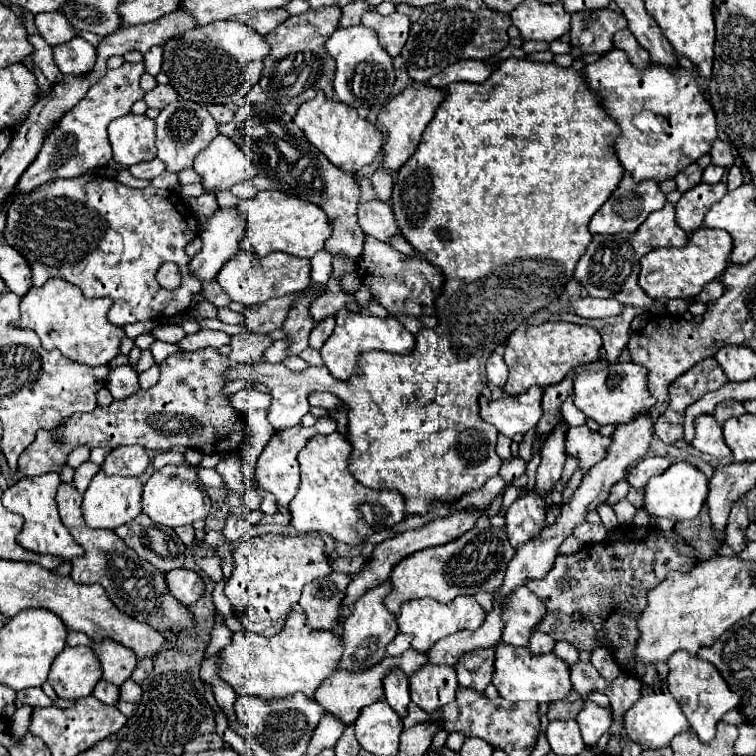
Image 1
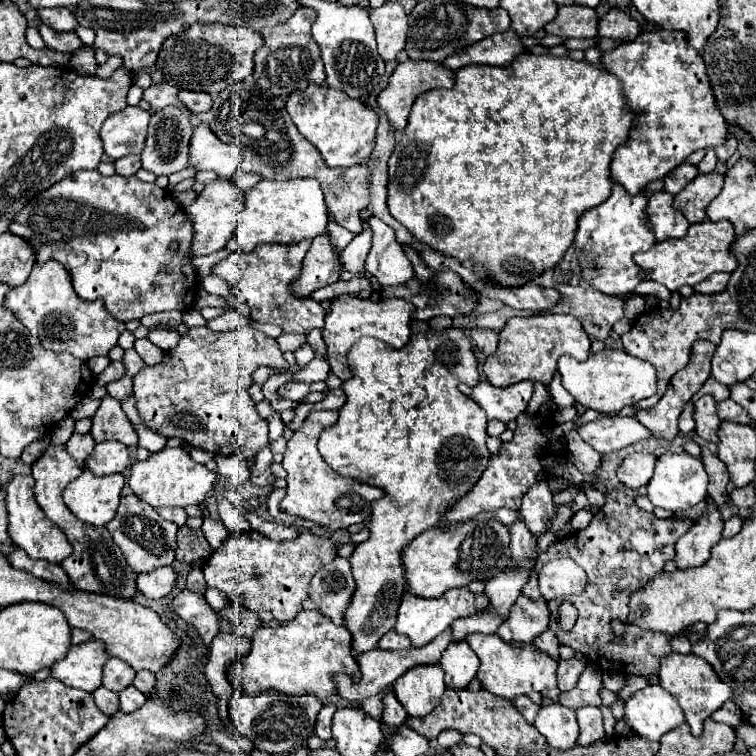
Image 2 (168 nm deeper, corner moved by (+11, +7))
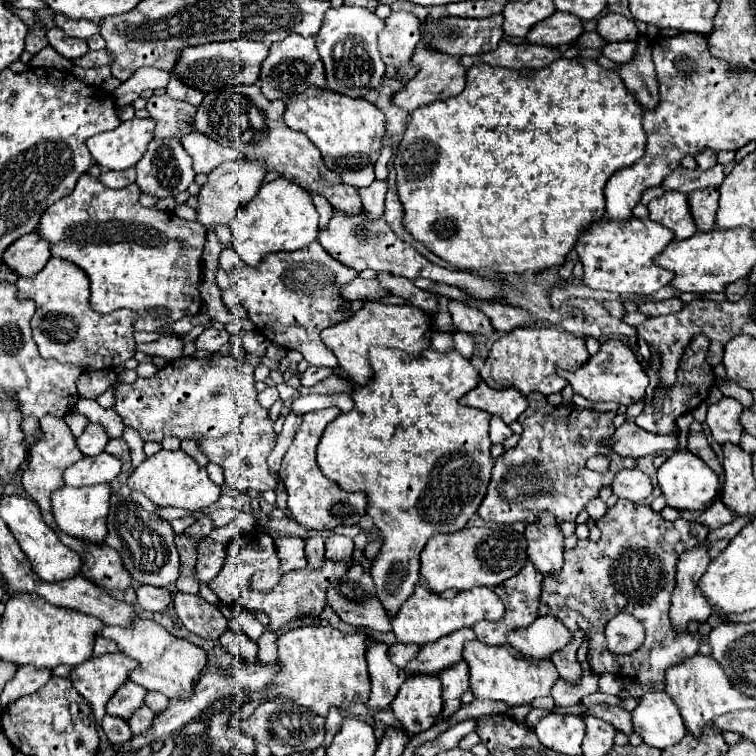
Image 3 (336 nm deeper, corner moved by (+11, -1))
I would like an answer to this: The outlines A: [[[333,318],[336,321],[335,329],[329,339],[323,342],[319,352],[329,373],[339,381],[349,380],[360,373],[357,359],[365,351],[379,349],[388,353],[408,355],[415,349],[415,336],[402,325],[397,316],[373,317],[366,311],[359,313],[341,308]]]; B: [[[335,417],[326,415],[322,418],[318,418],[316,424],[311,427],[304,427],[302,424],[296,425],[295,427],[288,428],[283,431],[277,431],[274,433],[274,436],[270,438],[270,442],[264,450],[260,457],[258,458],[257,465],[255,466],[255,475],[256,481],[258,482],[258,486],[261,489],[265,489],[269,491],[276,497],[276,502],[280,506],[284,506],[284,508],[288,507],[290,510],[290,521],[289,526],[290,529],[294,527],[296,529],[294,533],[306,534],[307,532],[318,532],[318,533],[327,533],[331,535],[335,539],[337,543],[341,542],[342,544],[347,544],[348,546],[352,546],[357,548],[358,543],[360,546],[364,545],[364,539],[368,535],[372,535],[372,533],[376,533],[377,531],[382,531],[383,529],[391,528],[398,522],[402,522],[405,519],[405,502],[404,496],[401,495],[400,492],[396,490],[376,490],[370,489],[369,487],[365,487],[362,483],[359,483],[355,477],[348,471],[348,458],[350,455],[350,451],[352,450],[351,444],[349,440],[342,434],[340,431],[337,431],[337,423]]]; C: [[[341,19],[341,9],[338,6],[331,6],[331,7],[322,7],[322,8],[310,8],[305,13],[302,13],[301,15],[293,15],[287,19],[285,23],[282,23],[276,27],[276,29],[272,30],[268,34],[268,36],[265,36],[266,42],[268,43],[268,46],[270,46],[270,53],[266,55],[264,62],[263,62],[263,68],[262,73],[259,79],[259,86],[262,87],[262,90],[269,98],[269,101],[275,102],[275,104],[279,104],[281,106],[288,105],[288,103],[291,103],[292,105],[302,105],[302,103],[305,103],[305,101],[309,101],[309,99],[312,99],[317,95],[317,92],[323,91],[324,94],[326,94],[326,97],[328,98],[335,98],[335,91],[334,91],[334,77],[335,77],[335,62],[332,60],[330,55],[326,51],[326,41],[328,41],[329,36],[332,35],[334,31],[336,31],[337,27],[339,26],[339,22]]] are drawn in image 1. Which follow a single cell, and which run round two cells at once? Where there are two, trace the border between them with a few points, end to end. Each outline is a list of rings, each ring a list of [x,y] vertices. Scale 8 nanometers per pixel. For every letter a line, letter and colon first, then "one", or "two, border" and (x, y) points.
A: one
B: two, border (336, 431), (314, 434), (297, 453), (300, 481), (288, 503), (289, 507)
C: one

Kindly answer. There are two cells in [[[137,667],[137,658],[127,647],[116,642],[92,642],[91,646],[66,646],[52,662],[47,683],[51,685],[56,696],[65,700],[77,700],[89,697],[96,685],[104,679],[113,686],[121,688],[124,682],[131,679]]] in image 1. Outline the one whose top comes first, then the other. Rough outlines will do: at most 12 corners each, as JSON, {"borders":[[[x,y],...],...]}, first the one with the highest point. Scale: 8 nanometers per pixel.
{"borders":[[[92,642],[105,681],[121,688],[137,667],[132,651]],[[66,646],[47,683],[65,700],[89,697],[103,679],[93,646]]]}

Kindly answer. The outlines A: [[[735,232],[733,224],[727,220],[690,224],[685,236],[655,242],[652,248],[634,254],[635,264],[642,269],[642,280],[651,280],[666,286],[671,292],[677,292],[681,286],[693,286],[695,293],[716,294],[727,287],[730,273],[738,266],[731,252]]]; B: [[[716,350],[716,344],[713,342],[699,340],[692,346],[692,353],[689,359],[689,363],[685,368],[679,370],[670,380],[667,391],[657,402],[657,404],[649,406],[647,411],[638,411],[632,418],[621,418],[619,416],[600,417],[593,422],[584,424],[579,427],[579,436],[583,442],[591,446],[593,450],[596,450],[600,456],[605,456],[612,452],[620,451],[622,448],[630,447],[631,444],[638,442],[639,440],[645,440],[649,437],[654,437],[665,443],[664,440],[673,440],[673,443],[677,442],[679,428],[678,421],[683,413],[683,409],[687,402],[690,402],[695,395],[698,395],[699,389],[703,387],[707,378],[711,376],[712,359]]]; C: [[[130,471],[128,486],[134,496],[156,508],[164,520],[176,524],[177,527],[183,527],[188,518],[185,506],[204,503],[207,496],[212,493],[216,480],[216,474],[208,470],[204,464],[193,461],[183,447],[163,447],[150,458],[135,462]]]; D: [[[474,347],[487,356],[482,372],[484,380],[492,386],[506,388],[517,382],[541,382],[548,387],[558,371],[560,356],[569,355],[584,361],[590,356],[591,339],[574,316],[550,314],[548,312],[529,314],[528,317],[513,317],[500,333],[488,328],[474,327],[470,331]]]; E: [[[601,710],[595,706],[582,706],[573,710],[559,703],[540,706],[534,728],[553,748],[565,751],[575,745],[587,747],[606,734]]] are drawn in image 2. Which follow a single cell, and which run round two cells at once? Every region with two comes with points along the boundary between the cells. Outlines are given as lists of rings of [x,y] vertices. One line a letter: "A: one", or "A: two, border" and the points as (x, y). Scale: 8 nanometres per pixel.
A: two, border (729, 273), (713, 272), (693, 286)
B: two, border (634, 416), (644, 426), (652, 436)
C: two, border (156, 508), (164, 506), (179, 506), (183, 508)
D: two, border (498, 333), (496, 350), (487, 357)
E: two, border (575, 711), (576, 724), (578, 726), (576, 744)

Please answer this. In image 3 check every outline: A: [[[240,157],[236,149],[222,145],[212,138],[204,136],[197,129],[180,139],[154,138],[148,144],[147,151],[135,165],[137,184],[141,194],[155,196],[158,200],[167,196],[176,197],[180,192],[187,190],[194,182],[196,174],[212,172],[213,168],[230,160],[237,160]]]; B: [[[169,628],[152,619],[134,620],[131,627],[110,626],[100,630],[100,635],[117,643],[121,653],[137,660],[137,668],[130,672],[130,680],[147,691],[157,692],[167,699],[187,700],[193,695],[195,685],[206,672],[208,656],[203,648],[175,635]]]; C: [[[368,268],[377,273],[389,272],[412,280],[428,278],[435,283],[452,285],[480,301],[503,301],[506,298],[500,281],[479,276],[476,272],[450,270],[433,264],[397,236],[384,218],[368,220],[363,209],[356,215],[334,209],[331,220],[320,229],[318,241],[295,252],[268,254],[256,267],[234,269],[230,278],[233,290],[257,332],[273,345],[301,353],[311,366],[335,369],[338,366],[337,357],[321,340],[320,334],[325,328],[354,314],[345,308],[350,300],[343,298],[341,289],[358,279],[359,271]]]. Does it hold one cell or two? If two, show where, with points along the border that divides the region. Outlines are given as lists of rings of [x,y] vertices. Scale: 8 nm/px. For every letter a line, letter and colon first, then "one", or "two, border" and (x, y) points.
A: two, border (180, 139), (180, 145), (191, 160), (191, 167), (196, 173)
B: one
C: two, border (318, 240), (320, 245), (334, 258), (339, 259), (358, 271)

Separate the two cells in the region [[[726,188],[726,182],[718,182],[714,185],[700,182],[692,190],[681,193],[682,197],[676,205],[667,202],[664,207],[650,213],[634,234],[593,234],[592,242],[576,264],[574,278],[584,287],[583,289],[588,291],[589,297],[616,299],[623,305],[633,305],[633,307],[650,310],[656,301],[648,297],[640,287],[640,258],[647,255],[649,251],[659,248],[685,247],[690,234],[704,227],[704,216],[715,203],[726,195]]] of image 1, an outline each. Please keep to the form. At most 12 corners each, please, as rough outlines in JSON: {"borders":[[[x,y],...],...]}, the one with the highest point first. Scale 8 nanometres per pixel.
{"borders":[[[726,182],[681,193],[676,219],[690,236],[726,195]],[[675,205],[634,234],[593,234],[574,278],[589,297],[650,310],[639,284],[649,251],[685,247]]]}

